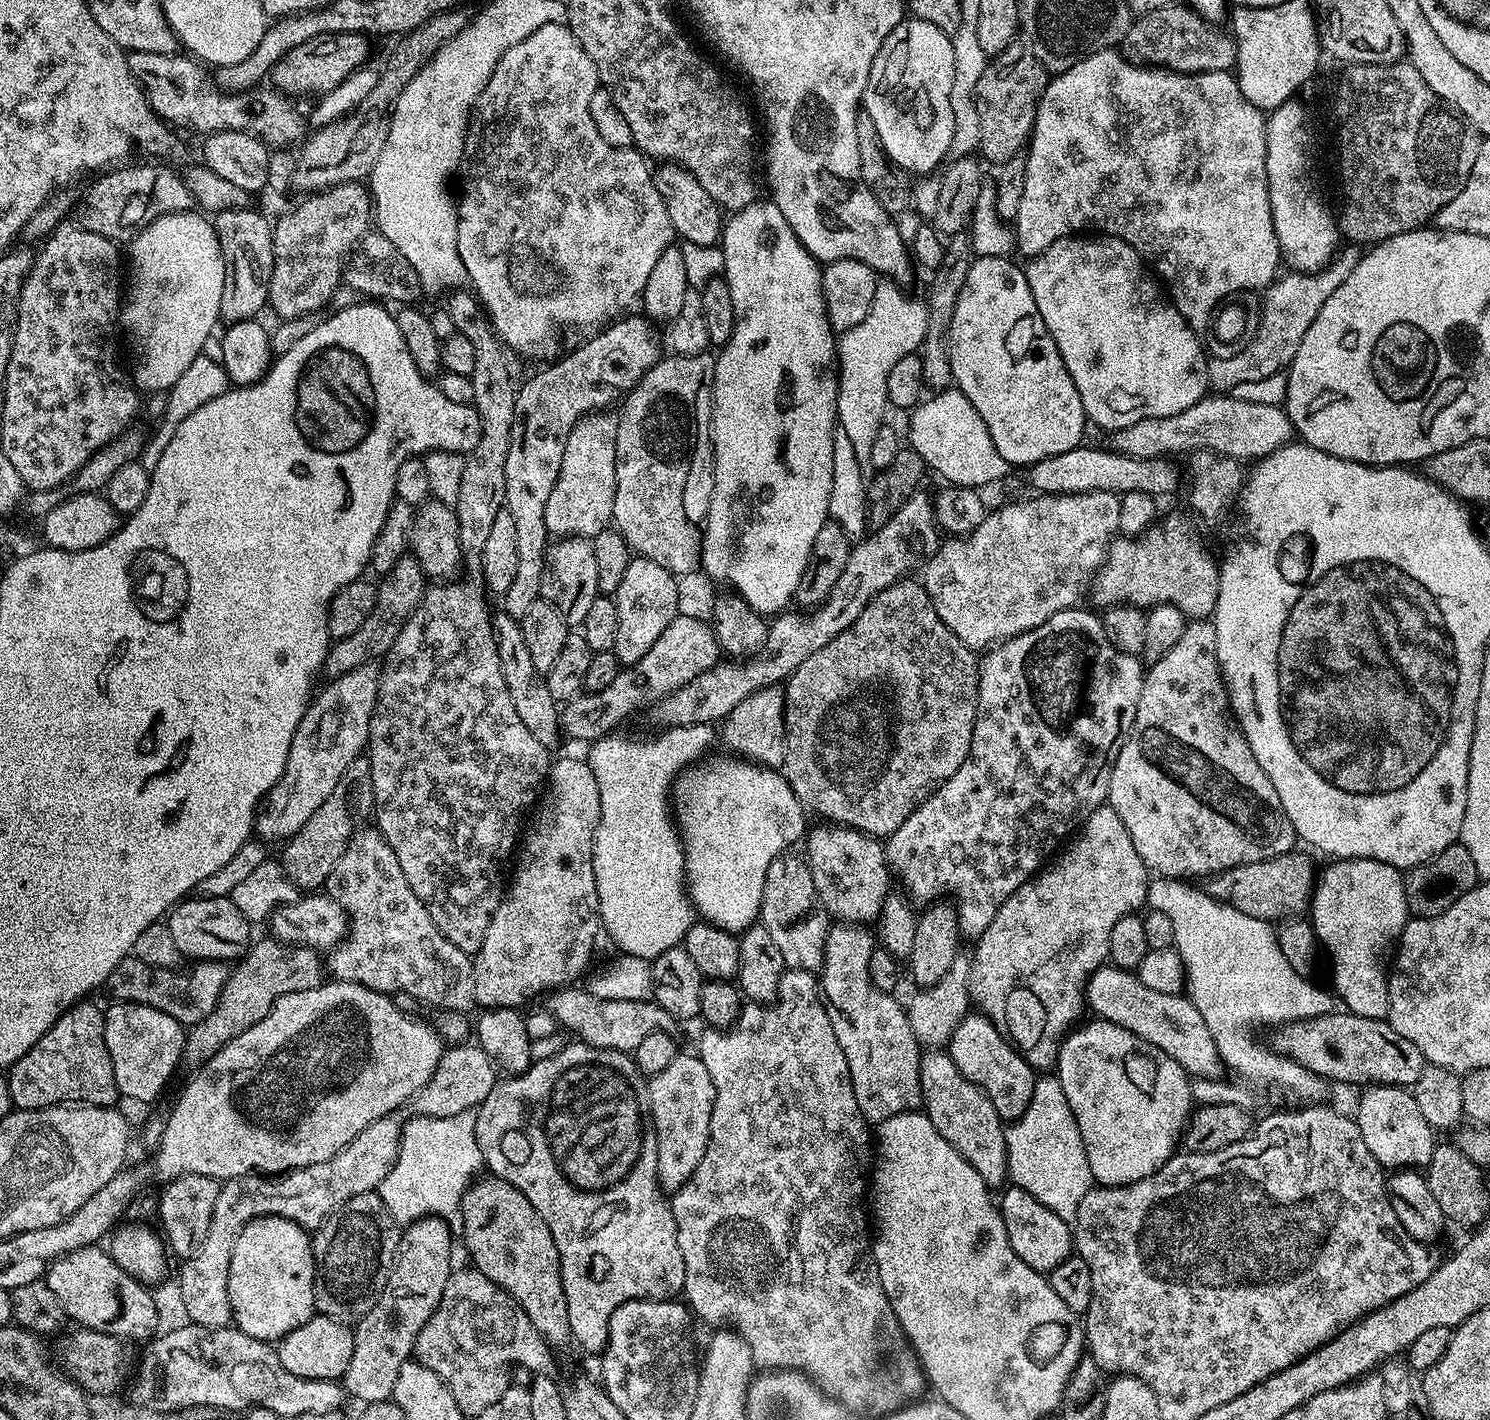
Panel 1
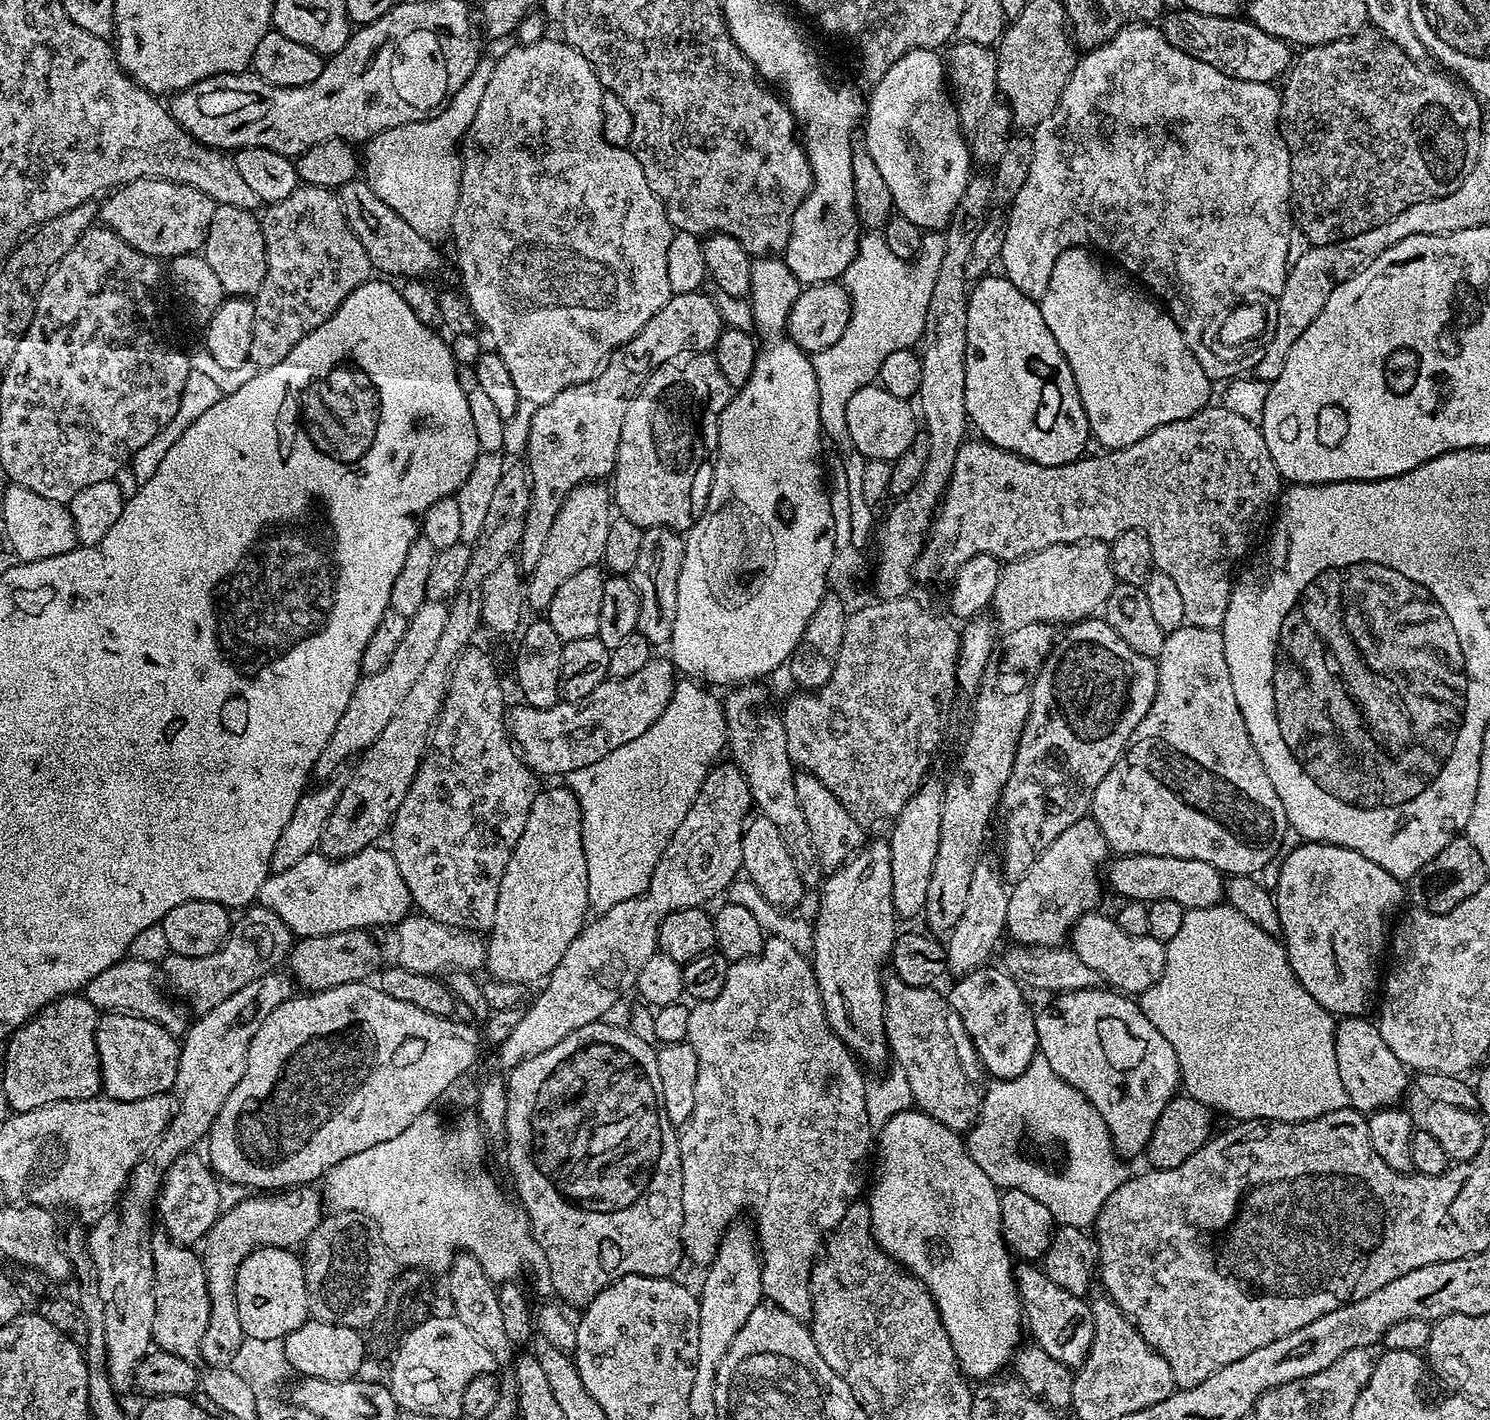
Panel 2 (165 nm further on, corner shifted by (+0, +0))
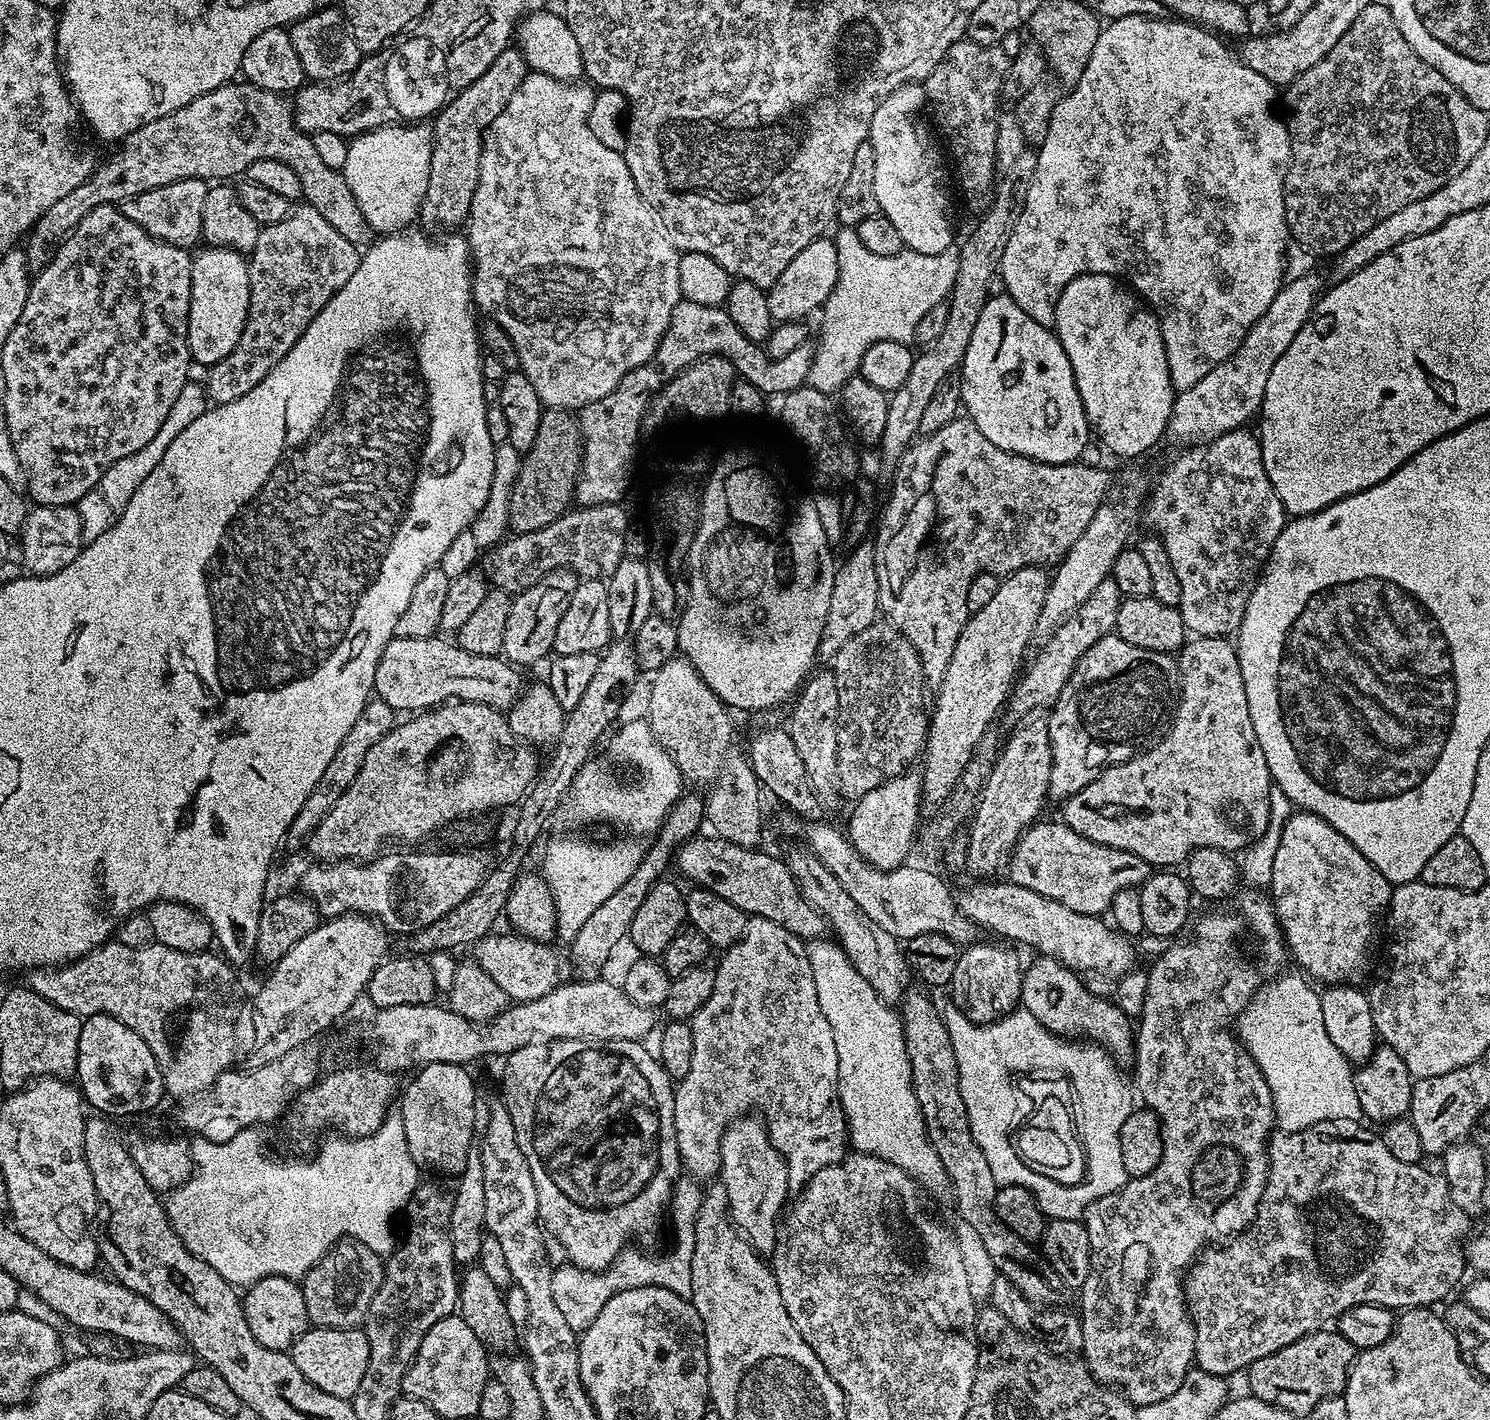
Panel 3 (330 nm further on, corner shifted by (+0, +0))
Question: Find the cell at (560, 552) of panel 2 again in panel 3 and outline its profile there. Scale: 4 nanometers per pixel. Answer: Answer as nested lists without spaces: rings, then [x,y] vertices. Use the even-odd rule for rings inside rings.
[[[567,570],[546,574],[534,586],[524,592],[512,596],[510,618],[506,618],[506,634],[504,635],[503,657],[513,666],[536,664],[544,655],[547,657],[554,646],[554,633],[558,630],[558,621],[562,618],[562,610],[566,610],[566,602],[575,590],[578,578]]]

